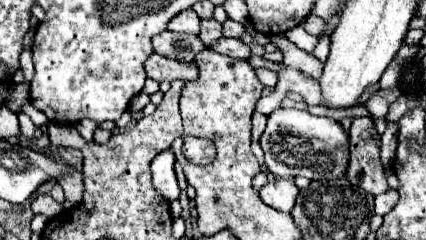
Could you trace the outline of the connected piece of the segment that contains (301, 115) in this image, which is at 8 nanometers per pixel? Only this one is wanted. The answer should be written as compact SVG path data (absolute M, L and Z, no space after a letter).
M277 108L269 114L267 128L259 142L265 152L267 168L279 178L305 176L309 180L335 180L335 176L343 176L347 172L349 136L333 118L313 116L299 108Z

